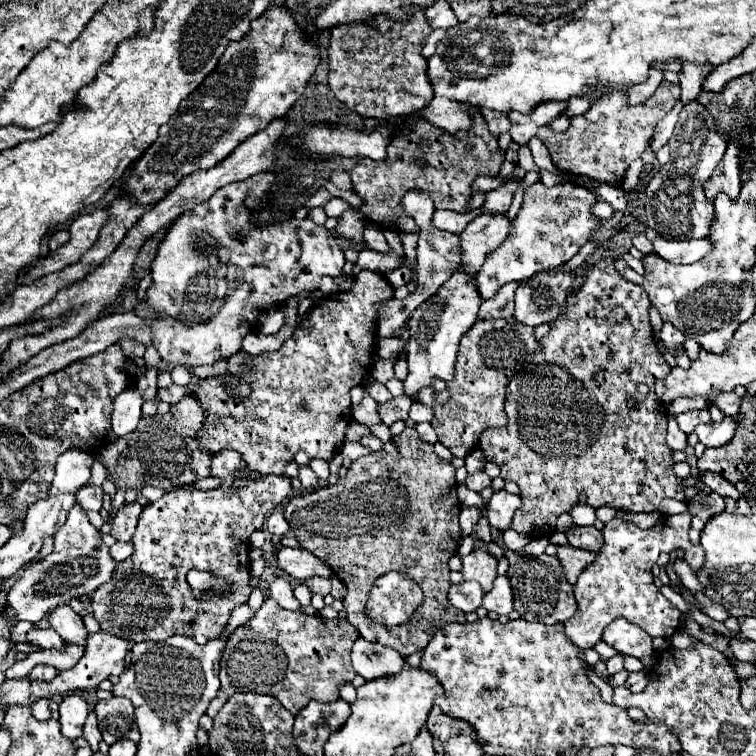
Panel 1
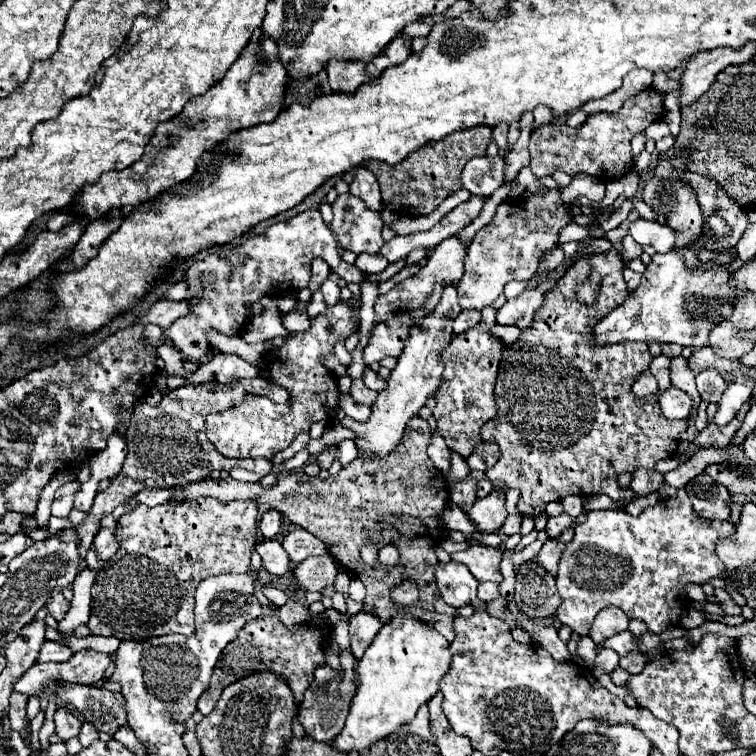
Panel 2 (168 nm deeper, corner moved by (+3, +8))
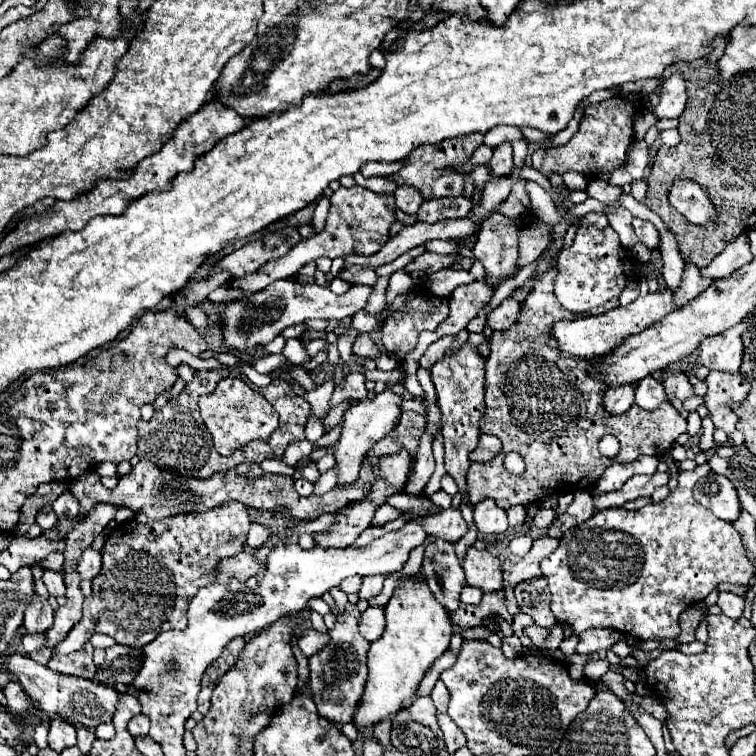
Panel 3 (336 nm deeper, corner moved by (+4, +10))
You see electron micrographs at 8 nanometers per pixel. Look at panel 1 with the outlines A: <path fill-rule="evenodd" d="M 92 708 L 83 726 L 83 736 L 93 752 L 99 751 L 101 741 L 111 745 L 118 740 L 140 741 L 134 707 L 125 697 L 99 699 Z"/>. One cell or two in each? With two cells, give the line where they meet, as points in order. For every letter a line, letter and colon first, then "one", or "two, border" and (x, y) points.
A: two, border (93, 708), (97, 727), (103, 740)

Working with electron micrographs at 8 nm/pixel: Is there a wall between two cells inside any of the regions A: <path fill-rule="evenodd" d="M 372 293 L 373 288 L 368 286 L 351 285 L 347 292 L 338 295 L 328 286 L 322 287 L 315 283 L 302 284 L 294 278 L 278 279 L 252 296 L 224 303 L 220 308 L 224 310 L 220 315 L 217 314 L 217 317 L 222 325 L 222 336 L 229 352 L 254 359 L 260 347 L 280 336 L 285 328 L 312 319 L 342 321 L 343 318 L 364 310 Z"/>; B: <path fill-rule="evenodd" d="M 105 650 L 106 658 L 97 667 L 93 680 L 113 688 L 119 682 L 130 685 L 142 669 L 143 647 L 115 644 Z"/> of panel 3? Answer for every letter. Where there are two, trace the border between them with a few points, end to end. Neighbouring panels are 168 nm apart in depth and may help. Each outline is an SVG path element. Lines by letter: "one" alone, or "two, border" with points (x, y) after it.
A: one
B: one

